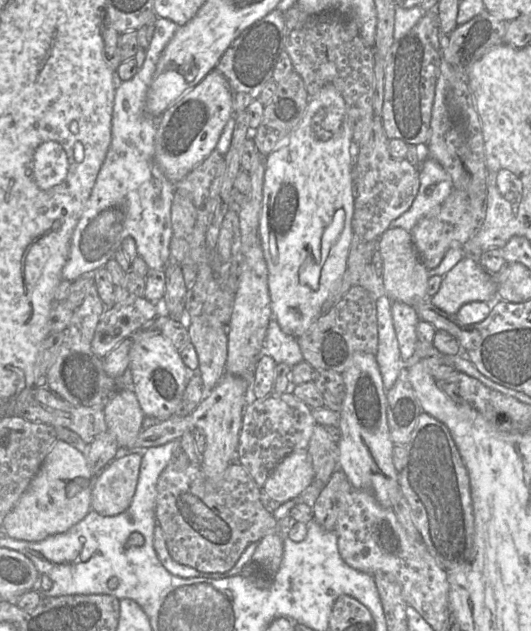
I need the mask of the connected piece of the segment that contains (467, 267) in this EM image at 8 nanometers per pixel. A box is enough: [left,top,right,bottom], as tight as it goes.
[430,257,498,316]

